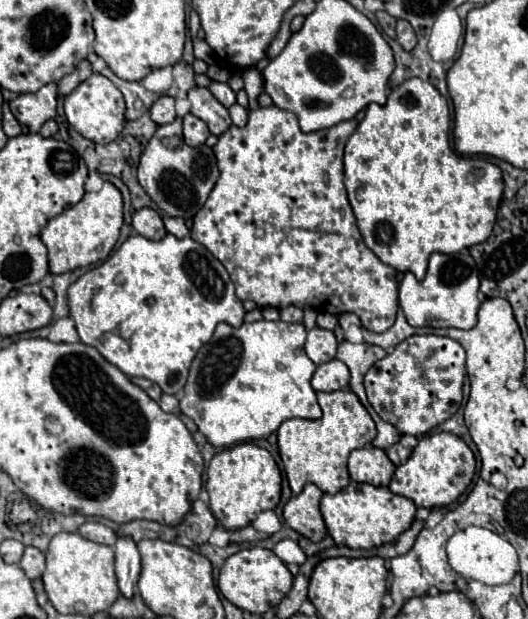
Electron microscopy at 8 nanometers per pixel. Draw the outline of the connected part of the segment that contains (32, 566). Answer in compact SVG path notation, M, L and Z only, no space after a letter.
M25 547L25 553L23 553L23 559L19 565L31 581L41 579L43 571L45 571L45 555L41 551L37 551L35 547Z

